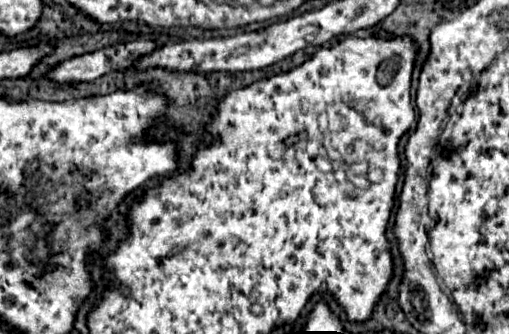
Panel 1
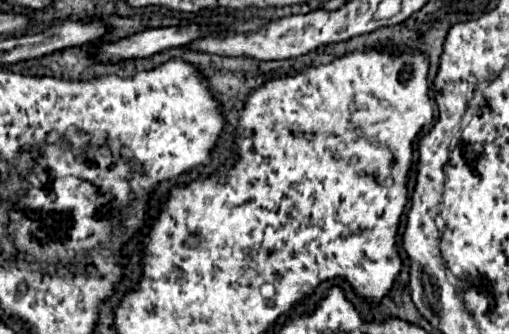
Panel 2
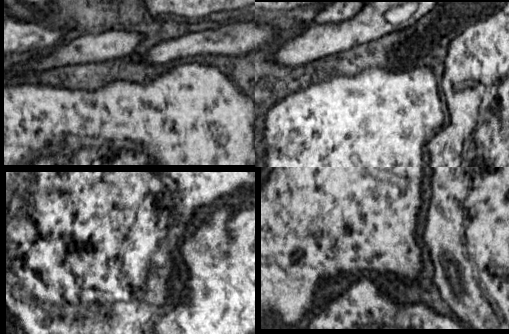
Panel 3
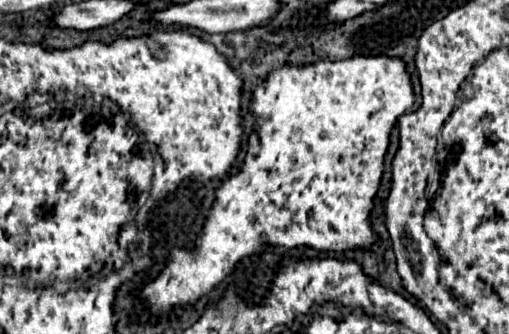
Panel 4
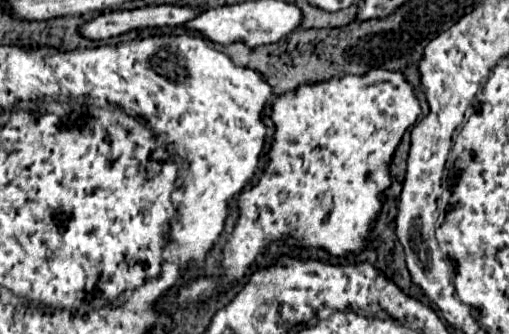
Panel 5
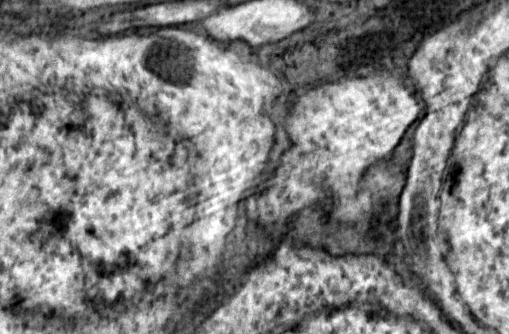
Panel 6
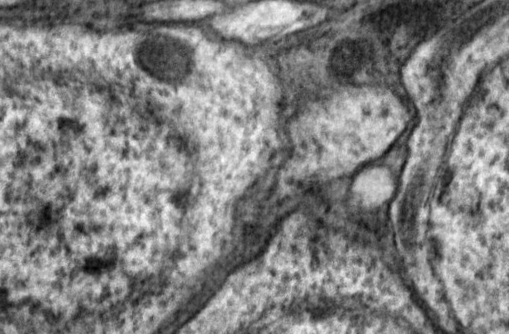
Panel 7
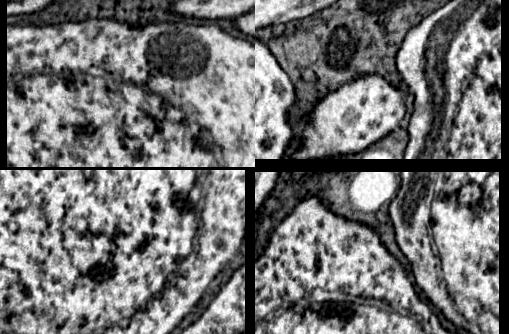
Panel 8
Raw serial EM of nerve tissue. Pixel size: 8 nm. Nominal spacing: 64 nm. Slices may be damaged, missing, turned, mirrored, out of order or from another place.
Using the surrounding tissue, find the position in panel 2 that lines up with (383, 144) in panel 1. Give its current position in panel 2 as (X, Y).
(401, 143)

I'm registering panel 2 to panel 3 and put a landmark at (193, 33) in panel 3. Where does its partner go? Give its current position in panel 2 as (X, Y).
(180, 21)

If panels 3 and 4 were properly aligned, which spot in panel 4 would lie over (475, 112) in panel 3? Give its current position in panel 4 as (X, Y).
(451, 98)

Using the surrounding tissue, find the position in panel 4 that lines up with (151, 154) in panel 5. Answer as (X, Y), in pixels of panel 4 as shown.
(140, 141)

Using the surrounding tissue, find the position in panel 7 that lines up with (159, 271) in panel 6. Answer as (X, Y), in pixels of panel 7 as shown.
(146, 269)

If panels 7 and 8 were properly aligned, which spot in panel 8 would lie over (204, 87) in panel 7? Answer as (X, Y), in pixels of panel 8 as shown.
(217, 86)

